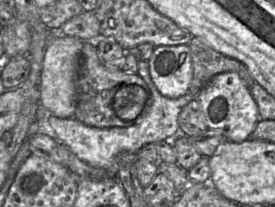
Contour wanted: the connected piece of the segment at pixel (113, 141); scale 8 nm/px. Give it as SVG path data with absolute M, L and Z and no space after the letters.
M138 61L137 75L147 84L151 94L151 105L138 124L130 127L96 128L87 126L75 118L57 118L41 109L42 114L47 114L48 129L51 135L67 146L80 160L92 167L106 171L114 171L116 157L120 152L137 154L142 147L149 143L173 140L179 135L180 113L186 105L193 101L191 94L187 93L178 99L170 99L161 95L152 82L148 61Z

